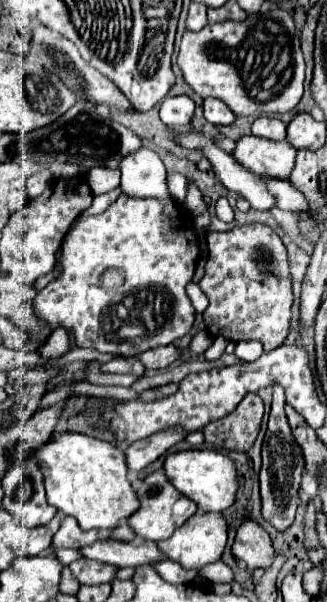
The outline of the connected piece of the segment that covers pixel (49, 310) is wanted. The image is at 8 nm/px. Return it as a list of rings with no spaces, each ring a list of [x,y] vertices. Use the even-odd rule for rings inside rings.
[[[122,193],[104,213],[100,215],[88,215],[88,217],[82,217],[76,221],[76,225],[66,233],[64,237],[64,243],[62,243],[62,257],[60,257],[60,275],[50,281],[42,291],[36,293],[34,301],[32,301],[32,307],[34,307],[34,313],[38,319],[42,319],[46,323],[44,329],[40,329],[38,333],[30,333],[26,331],[28,335],[28,351],[34,351],[38,343],[46,341],[50,337],[50,333],[58,327],[64,327],[68,333],[74,335],[74,341],[76,341],[76,347],[88,347],[88,349],[96,349],[100,353],[114,353],[114,355],[120,355],[120,357],[134,357],[138,353],[144,353],[148,349],[156,349],[160,345],[170,345],[174,343],[176,339],[182,339],[190,329],[192,329],[192,323],[194,323],[194,307],[186,295],[186,285],[192,281],[194,277],[194,269],[196,269],[196,261],[198,261],[198,253],[200,253],[200,247],[198,247],[198,239],[196,235],[190,231],[190,225],[194,225],[194,215],[190,215],[190,211],[186,207],[180,205],[180,211],[178,211],[178,203],[174,199],[156,199],[156,197],[130,197],[126,193]],[[106,269],[118,269],[122,275],[124,275],[124,283],[118,287],[118,289],[102,289],[100,283],[102,283],[102,273]],[[104,313],[110,317],[110,325],[112,329],[106,333],[102,329],[102,323],[104,323]]]

